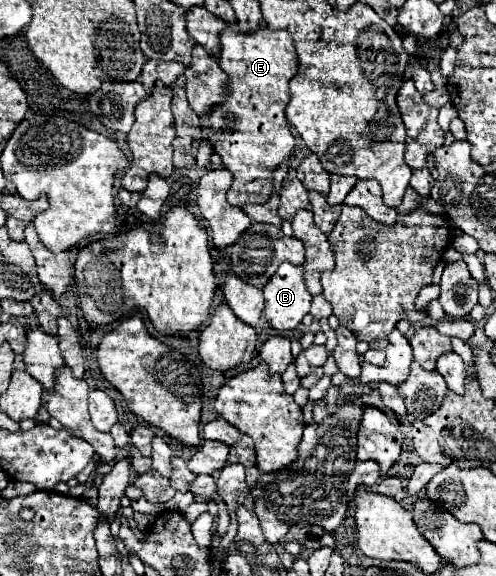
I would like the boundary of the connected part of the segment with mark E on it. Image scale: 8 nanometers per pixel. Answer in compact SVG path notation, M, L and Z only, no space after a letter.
M265 27L245 35L245 33L235 33L231 29L225 29L221 33L221 53L217 61L221 69L229 75L231 83L223 105L217 105L211 111L209 141L215 153L221 155L223 165L233 173L233 185L227 191L227 201L233 207L243 207L247 203L263 205L273 193L273 171L281 163L285 163L295 151L295 137L291 135L291 129L285 119L285 107L291 99L289 81L297 75L297 67L299 67L295 43L291 39L291 33L287 31L269 31Z

